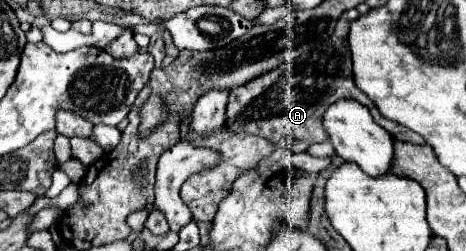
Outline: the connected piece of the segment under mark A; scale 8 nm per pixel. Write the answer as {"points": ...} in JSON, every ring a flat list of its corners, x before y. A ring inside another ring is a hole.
{"points":[[330,37,324,41,318,49,310,49,308,53,302,53,294,63,282,63,276,69,252,79,250,83,236,87,230,91,228,107,226,107,226,127,234,133,254,133,264,135,276,143,276,151,272,157,268,157,262,167,244,171,244,175,252,173,254,177,268,179,272,175,272,163,278,157,284,157,286,153,294,151,306,151,308,145,326,141,326,131,322,127,322,115,338,99,356,99,362,105,366,105,378,125,382,125,394,139,410,141,410,143,424,143,422,135,414,133,412,129,390,121,380,115,372,99,362,93,352,79,352,61,350,61,350,49,346,37]]}

